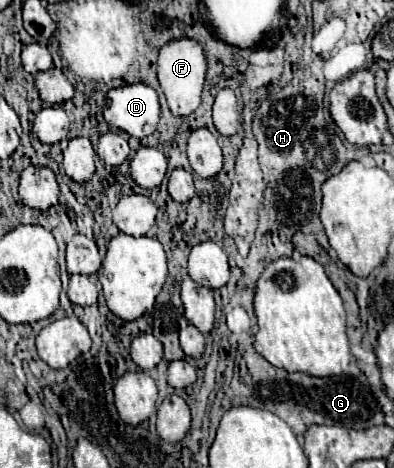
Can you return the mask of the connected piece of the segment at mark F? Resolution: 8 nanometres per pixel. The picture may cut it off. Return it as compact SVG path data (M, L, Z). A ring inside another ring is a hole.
M176 39L170 41L168 45L164 45L160 49L158 55L158 81L160 87L166 93L170 111L174 115L190 115L198 105L200 105L200 93L204 87L204 77L206 77L206 57L204 51L198 43L194 43L192 39Z

